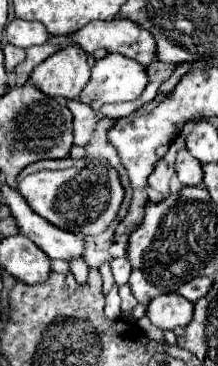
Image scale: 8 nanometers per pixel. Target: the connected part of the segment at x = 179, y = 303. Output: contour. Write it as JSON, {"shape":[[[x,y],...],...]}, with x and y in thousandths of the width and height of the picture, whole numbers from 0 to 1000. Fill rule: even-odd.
{"shape":[[[771,801],[706,811],[670,833],[670,866],[734,899],[844,893],[881,872],[881,828],[826,811],[817,801]]]}

